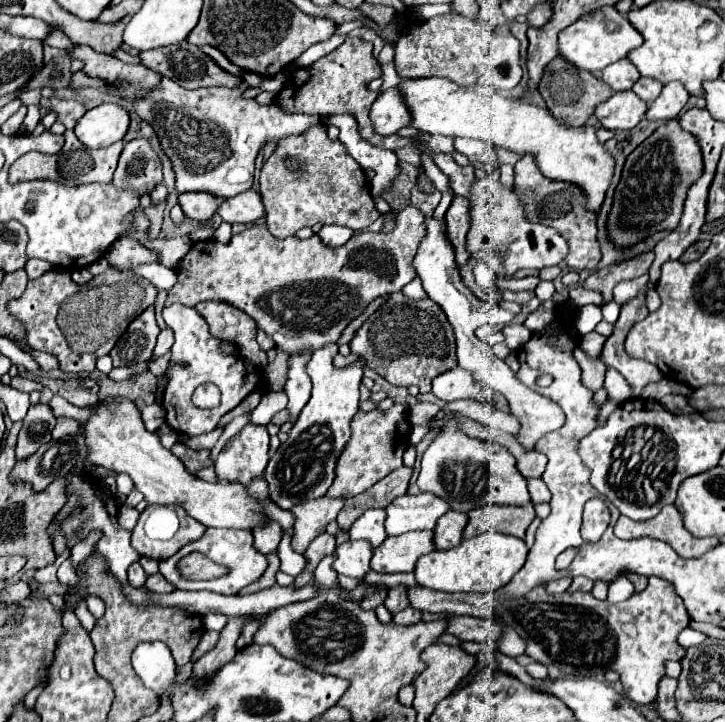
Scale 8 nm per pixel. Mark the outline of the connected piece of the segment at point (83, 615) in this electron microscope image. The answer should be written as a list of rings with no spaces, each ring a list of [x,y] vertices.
[[[76,594],[76,598],[82,602],[82,604],[78,606],[78,610],[76,610],[76,616],[78,616],[81,625],[90,633],[96,623],[96,619],[90,612],[88,612],[88,608],[86,608],[86,600],[82,600],[78,594]]]

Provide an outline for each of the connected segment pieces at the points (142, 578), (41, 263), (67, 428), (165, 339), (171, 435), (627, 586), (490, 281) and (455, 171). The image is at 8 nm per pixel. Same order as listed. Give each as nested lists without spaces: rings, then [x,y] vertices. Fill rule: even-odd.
[[[136,562],[136,564],[132,564],[130,568],[128,568],[128,582],[132,584],[132,586],[136,586],[136,588],[140,588],[140,586],[144,586],[144,582],[146,582],[146,572],[144,572],[144,568]]]
[[[28,260],[28,264],[26,264],[24,270],[26,270],[28,278],[32,280],[32,278],[38,278],[38,276],[46,274],[50,268],[52,268],[52,264],[46,262],[46,260]]]
[[[60,418],[56,422],[56,428],[52,430],[54,440],[60,440],[64,436],[80,436],[80,424],[72,418]]]
[[[170,328],[162,330],[160,336],[158,336],[158,344],[156,344],[156,348],[154,348],[154,354],[152,354],[150,362],[154,362],[156,358],[164,356],[164,354],[172,348],[172,342],[174,342],[174,334],[172,334],[172,330],[170,330]]]
[[[164,422],[156,431],[160,435],[160,441],[165,448],[170,449],[177,441],[177,434],[170,426]]]
[[[626,576],[614,580],[614,582],[608,586],[608,602],[624,602],[624,600],[628,600],[632,594],[634,594],[634,586],[632,586],[632,582],[630,582]]]
[[[476,262],[472,272],[474,272],[474,276],[476,276],[476,284],[478,284],[482,290],[490,290],[490,288],[494,286],[496,274],[494,274],[484,262]]]
[[[438,154],[434,160],[436,160],[436,166],[448,176],[452,190],[469,199],[470,187],[474,182],[474,168],[472,166],[458,166],[454,160],[446,158],[444,154]]]

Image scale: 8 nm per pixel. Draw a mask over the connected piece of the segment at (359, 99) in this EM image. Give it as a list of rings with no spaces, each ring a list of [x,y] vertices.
[[[346,36],[346,40],[328,56],[316,60],[308,68],[296,70],[294,76],[286,82],[284,90],[278,94],[276,102],[288,112],[306,112],[314,116],[332,116],[332,114],[354,114],[358,120],[360,134],[374,146],[382,146],[388,150],[398,150],[404,144],[412,144],[420,150],[420,144],[412,138],[402,136],[376,136],[372,122],[368,118],[372,102],[378,98],[376,92],[370,92],[366,84],[374,78],[380,78],[380,66],[372,56],[372,44],[362,38]]]

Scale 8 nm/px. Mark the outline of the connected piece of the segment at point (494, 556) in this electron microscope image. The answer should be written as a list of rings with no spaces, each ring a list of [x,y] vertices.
[[[484,532],[450,550],[434,550],[416,564],[416,582],[420,586],[442,592],[496,592],[504,588],[512,576],[524,566],[528,546],[524,540],[500,532]]]

